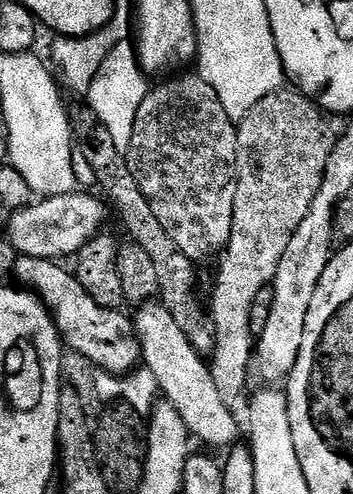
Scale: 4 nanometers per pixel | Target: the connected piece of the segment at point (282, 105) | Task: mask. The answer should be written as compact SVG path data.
M281 89L262 97L254 109L239 120L238 161L236 162L236 196L234 221L228 246L219 256L220 272L212 291L210 317L214 321L216 340L210 356L214 385L229 405L244 395L254 354L254 338L250 331L251 301L262 289L276 282L282 253L290 245L290 237L298 233L318 189L326 160L334 149L337 136L321 111L306 95L295 89Z

